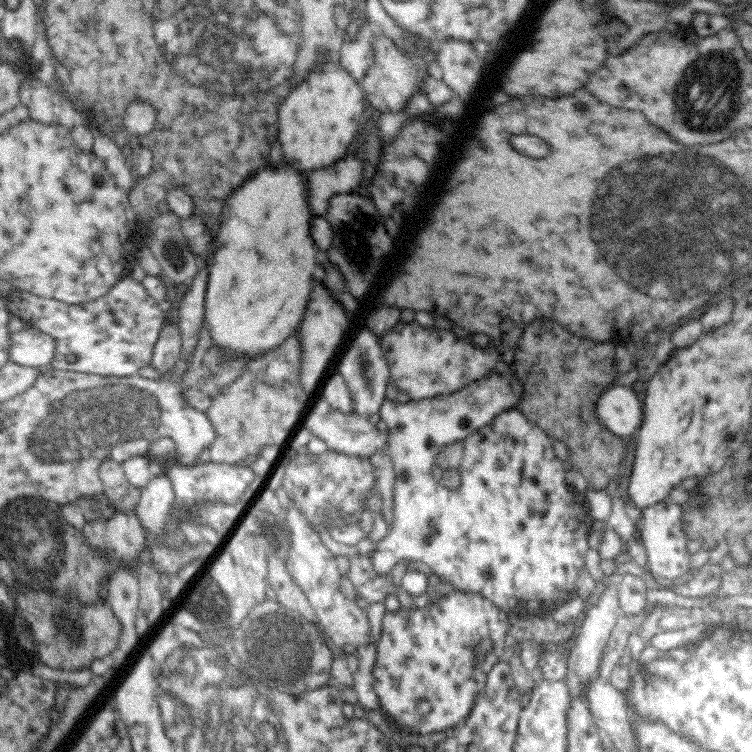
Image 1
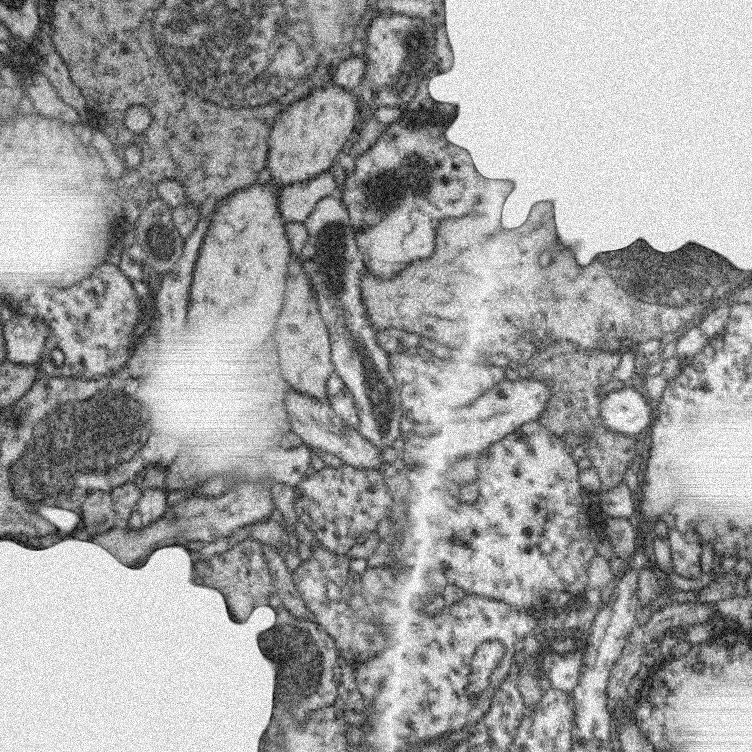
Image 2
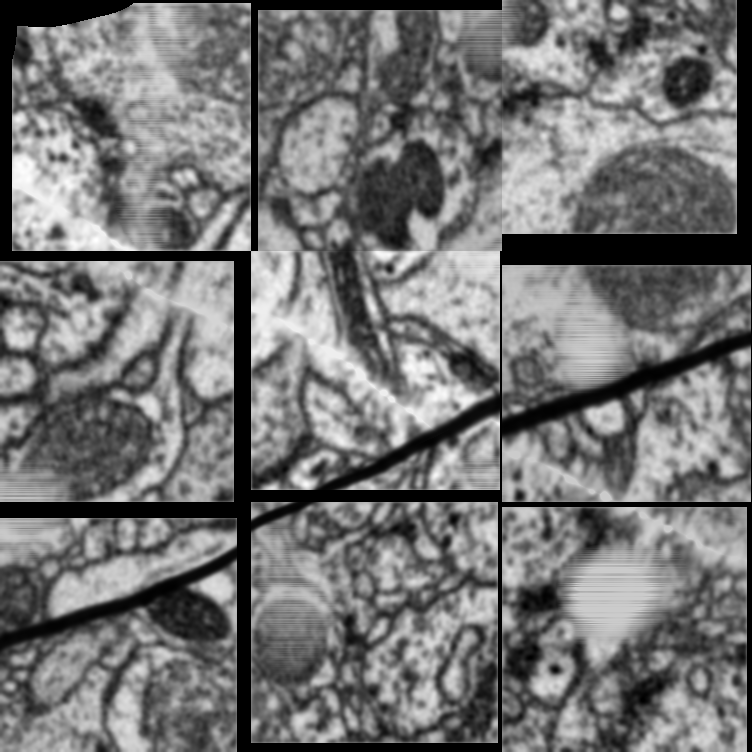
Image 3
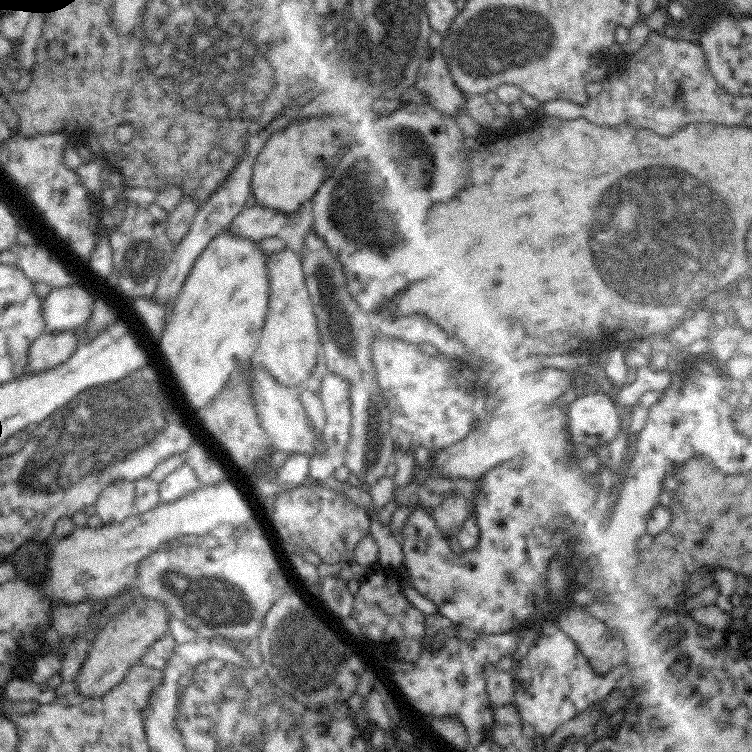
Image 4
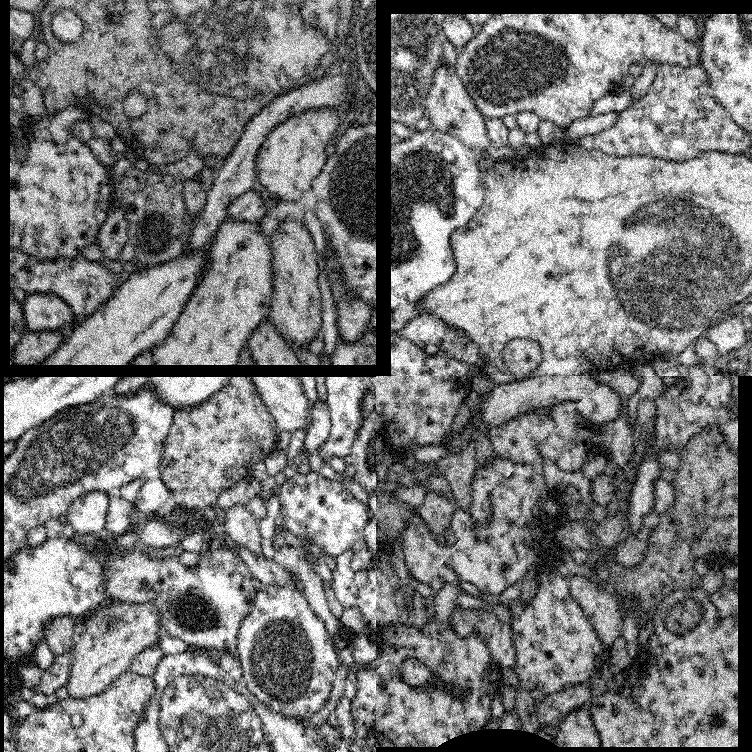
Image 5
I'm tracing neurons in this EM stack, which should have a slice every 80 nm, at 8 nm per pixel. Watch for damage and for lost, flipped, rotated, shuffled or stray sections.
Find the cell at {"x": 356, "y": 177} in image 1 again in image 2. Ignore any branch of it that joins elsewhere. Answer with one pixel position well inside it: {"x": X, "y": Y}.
{"x": 296, "y": 203}

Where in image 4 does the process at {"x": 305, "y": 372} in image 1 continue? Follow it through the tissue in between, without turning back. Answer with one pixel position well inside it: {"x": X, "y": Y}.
{"x": 289, "y": 345}

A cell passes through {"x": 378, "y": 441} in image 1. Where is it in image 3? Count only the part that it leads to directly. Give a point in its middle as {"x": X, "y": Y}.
{"x": 333, "y": 421}

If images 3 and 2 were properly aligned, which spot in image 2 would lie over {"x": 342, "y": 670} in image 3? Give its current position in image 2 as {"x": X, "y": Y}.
{"x": 343, "y": 694}

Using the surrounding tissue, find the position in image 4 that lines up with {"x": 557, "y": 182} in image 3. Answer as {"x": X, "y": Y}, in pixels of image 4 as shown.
{"x": 569, "y": 194}

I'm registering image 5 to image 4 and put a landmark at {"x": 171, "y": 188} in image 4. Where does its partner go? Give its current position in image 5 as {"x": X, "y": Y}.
{"x": 184, "y": 164}

